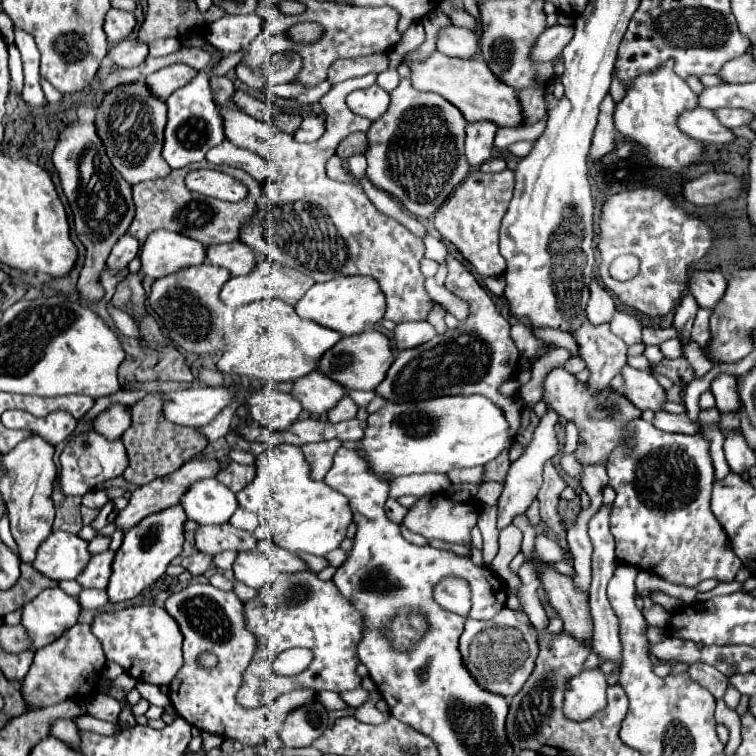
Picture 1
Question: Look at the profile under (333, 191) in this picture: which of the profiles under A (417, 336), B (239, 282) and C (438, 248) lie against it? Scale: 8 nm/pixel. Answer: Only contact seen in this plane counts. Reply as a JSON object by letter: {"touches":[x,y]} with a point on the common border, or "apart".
{"A":{"touches":[412,321]},"B":{"touches":[291,267]},"C":{"touches":[424,246]}}

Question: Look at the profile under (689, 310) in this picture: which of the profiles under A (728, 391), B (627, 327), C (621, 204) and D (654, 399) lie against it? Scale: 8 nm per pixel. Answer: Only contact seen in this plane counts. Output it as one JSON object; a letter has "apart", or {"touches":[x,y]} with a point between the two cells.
{"A":"apart","B":"apart","C":{"touches":[679,300]},"D":"apart"}

